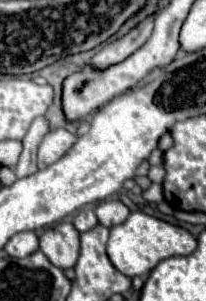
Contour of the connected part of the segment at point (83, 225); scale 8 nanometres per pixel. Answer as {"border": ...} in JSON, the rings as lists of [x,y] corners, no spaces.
{"border":[[[84,208],[84,210],[80,210],[80,212],[74,216],[72,224],[76,226],[76,230],[86,232],[86,230],[90,230],[90,228],[94,228],[94,226],[98,224],[98,218],[96,218],[96,214],[94,214],[92,208]]]}

